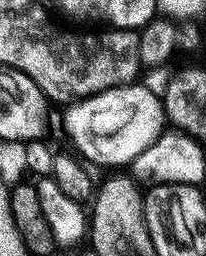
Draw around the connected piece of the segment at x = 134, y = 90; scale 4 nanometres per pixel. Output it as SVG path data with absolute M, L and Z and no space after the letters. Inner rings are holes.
M134 81L125 87L112 87L98 95L78 99L77 102L70 103L64 108L65 131L69 134L70 141L73 142L72 150L86 164L102 163L105 167L113 167L109 169L120 168L117 167L120 163L129 165L166 130L167 120L162 96L158 92L156 95L149 87L140 87L139 84L140 82Z

